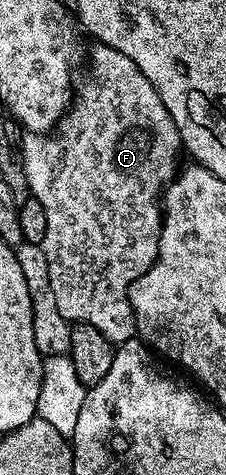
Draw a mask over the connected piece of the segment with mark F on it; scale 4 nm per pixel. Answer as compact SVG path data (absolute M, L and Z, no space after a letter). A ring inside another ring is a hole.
M96 44L93 47L93 50L89 54L87 51L86 54L89 74L81 82L79 79L68 112L61 118L60 125L52 133L25 133L23 135L24 142L22 138L22 157L31 197L36 198L38 204L42 204L42 208L46 208L46 236L42 245L46 252L46 264L50 264L50 288L54 291L54 300L58 303L58 312L62 312L62 316L67 322L73 324L80 322L98 328L98 332L102 332L102 336L106 336L106 340L110 340L113 344L119 344L127 342L129 338L136 334L136 321L132 315L128 289L134 284L134 280L138 280L138 276L142 276L152 267L158 256L158 240L160 239L160 224L162 221L160 201L164 187L178 173L176 161L179 160L180 154L182 155L182 143L180 133L170 116L170 112L166 112L166 104L162 104L162 96L158 96L154 84L150 84L150 80L146 80L146 76L142 76L138 64L134 64L134 60L130 60L130 56L126 56L109 46Z

